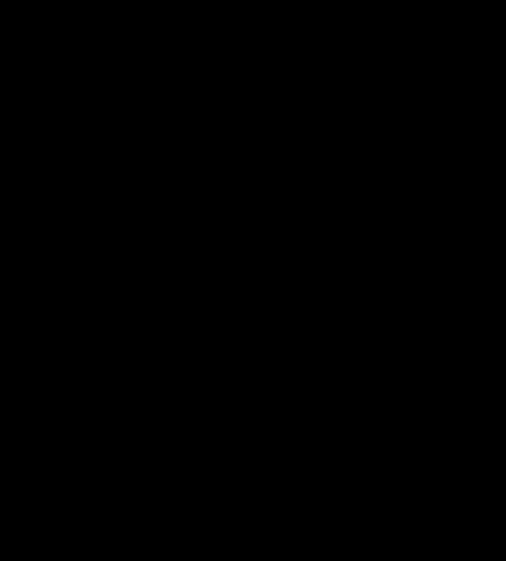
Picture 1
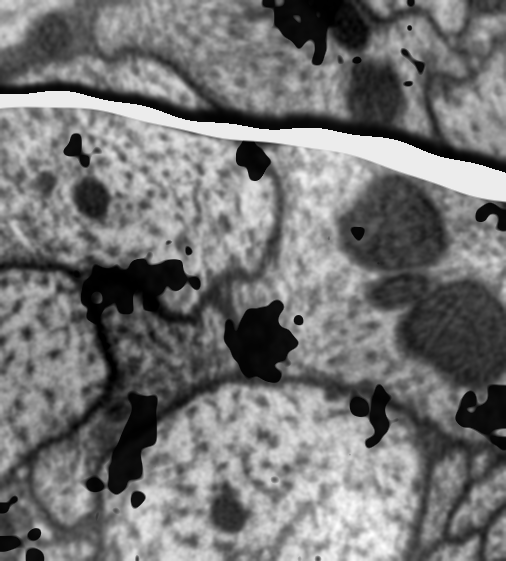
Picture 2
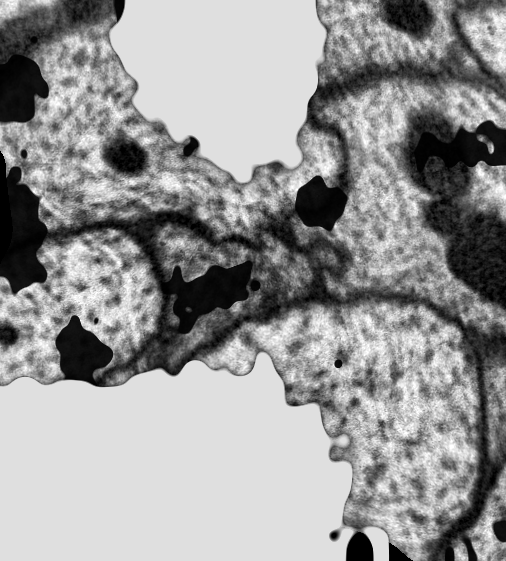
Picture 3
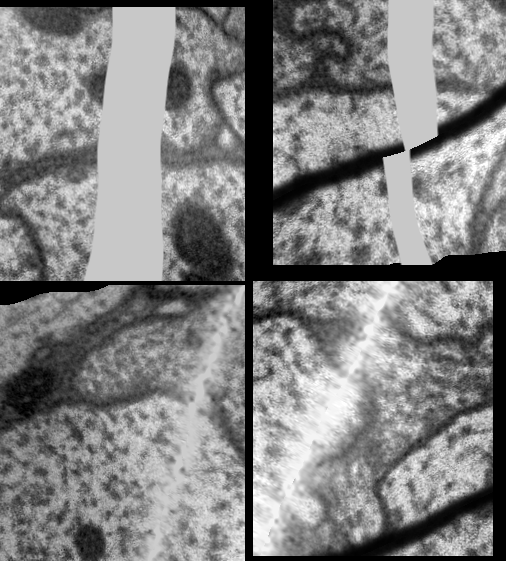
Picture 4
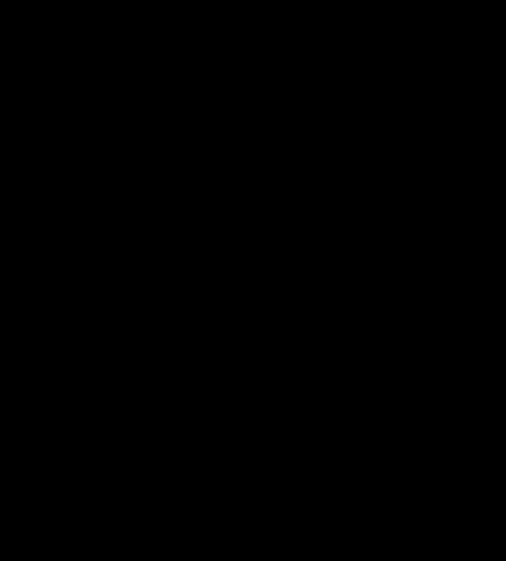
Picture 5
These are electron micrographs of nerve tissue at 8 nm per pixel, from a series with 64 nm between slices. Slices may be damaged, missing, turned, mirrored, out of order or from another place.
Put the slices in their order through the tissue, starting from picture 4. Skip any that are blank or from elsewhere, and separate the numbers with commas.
4, 3, 2

